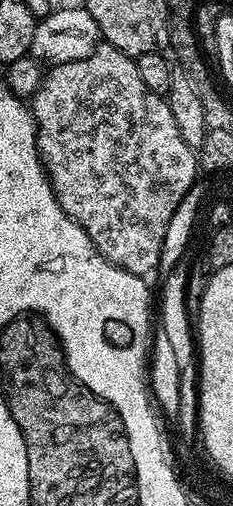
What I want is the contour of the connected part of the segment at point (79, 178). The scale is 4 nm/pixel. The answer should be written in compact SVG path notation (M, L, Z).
M104 42L97 45L97 49L87 58L79 58L79 62L52 65L42 75L39 90L31 98L33 121L37 123L37 149L41 155L41 164L49 175L49 181L57 201L76 224L91 238L91 242L116 268L127 270L131 274L145 278L148 272L156 273L160 266L160 252L164 246L164 236L171 224L172 215L183 202L183 198L199 180L199 156L194 148L183 142L183 134L179 134L179 126L175 126L175 114L171 114L168 99L160 92L149 92L143 86L143 78L139 78L137 61L134 57L123 54L115 46Z

